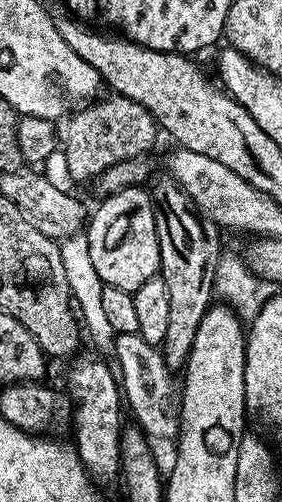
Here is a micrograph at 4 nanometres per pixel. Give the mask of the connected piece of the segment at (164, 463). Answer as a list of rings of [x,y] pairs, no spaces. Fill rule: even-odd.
[[[118,333],[113,339],[112,356],[117,356],[116,368],[119,370],[119,384],[123,390],[127,409],[133,412],[136,424],[152,444],[154,460],[161,471],[168,470],[177,458],[177,436],[181,434],[181,395],[178,382],[173,382],[174,374],[167,367],[165,357],[158,346],[147,343],[138,333]]]

